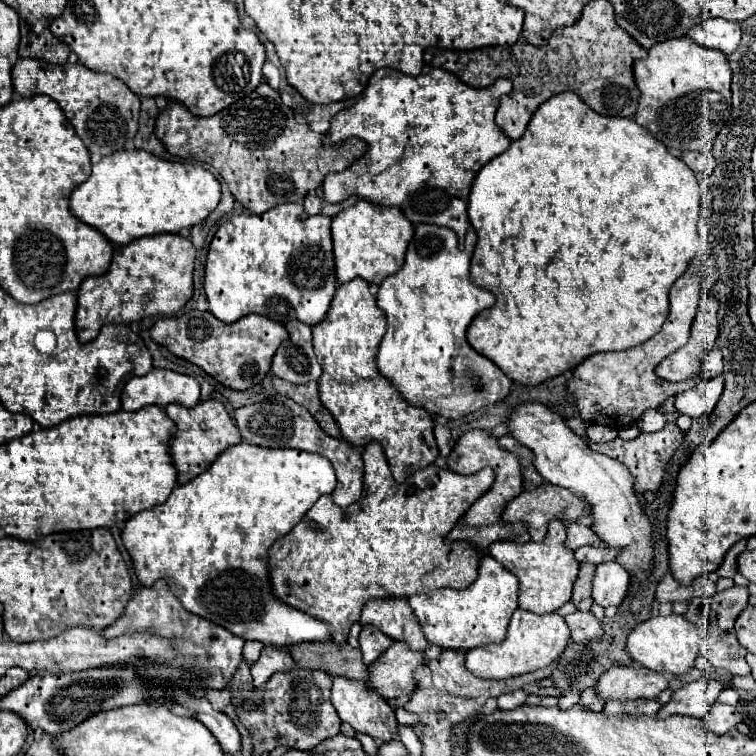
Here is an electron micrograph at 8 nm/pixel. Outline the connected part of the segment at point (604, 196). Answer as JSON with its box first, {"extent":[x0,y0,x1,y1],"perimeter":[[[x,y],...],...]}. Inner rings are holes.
{"extent":[467,91,707,385],"perimeter":[[[573,91],[559,93],[547,103],[539,105],[533,113],[527,131],[521,139],[513,141],[507,151],[491,159],[475,177],[469,195],[469,221],[477,231],[477,245],[471,259],[471,279],[489,289],[497,301],[491,309],[481,311],[467,329],[467,339],[471,347],[491,359],[509,379],[523,385],[539,385],[547,379],[559,377],[565,371],[575,369],[589,355],[599,351],[625,351],[635,347],[649,337],[653,337],[669,315],[669,289],[685,273],[689,261],[697,255],[707,253],[707,243],[699,237],[697,217],[699,201],[705,189],[699,185],[695,173],[677,157],[673,157],[667,147],[655,139],[647,129],[637,125],[633,119],[605,117],[595,113],[579,95]]]}

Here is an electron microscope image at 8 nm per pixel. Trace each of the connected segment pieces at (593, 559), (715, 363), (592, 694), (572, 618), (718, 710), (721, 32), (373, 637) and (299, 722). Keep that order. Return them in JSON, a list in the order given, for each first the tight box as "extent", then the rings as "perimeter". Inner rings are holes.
[{"extent":[575,545,621,565],"perimeter":[[[587,545],[587,547],[579,547],[579,549],[575,551],[575,559],[577,559],[579,563],[589,561],[589,563],[599,565],[599,563],[617,559],[619,553],[621,553],[621,549],[613,549],[613,547],[591,547],[591,545]]]},{"extent":[699,347,723,379],"perimeter":[[[715,347],[715,349],[711,349],[711,351],[703,357],[699,377],[701,377],[701,379],[711,379],[711,377],[721,375],[721,371],[723,371],[723,359],[721,359],[719,349]]]},{"extent":[581,687,605,711],"perimeter":[[[589,687],[585,691],[581,691],[581,705],[585,705],[587,709],[593,709],[593,711],[601,711],[605,707],[605,699],[601,699],[597,695],[597,687]]]},{"extent":[565,611,603,643],"perimeter":[[[575,611],[567,615],[565,621],[571,627],[571,639],[575,643],[589,643],[603,637],[603,625],[591,611]]]},{"extent":[705,703,741,735],"perimeter":[[[715,703],[715,705],[709,709],[707,717],[705,717],[707,727],[709,727],[713,733],[717,733],[717,735],[723,735],[723,733],[731,731],[739,721],[741,721],[741,719],[739,719],[735,707],[723,705],[723,703]]]},{"extent":[689,17,741,55],"perimeter":[[[717,17],[717,19],[707,19],[699,25],[695,25],[689,31],[689,37],[695,39],[699,45],[719,49],[725,55],[729,55],[739,45],[741,27],[739,27],[739,23],[731,23],[731,21],[725,21],[725,19]]]},{"extent":[359,625,393,665],"perimeter":[[[365,625],[359,635],[359,647],[363,651],[365,665],[375,663],[385,653],[385,649],[391,647],[391,643],[393,643],[393,639],[387,637],[385,633],[381,633],[377,627]]]},{"extent":[237,663,341,755],"perimeter":[[[295,663],[291,671],[275,673],[265,683],[263,705],[259,709],[237,709],[241,723],[253,737],[253,751],[261,755],[279,745],[309,751],[339,733],[341,719],[329,699],[331,675],[319,669],[305,669]]]}]

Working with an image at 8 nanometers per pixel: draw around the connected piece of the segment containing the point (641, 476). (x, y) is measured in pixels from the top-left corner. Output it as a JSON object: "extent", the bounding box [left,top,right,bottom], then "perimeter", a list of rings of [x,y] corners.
{"extent":[589,423,685,495],"perimeter":[[[667,423],[661,431],[655,431],[655,433],[641,433],[637,439],[631,439],[631,441],[623,441],[623,439],[613,439],[613,441],[607,441],[607,443],[589,443],[589,447],[597,453],[605,453],[607,457],[611,459],[617,459],[619,463],[623,463],[629,473],[633,475],[633,489],[635,493],[643,495],[645,491],[651,491],[655,493],[659,489],[659,485],[663,482],[663,471],[669,463],[669,459],[673,457],[675,449],[681,445],[685,433],[675,425],[675,423]]]}

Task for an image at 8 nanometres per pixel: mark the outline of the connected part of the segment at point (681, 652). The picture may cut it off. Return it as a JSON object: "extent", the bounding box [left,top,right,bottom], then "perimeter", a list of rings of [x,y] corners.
{"extent":[627,613,699,675],"perimeter":[[[671,613],[669,617],[655,615],[639,623],[629,633],[627,653],[633,659],[633,663],[643,665],[647,669],[655,669],[661,673],[671,673],[671,675],[683,675],[693,667],[695,657],[699,653],[699,631],[683,615],[675,615],[675,613]]]}

